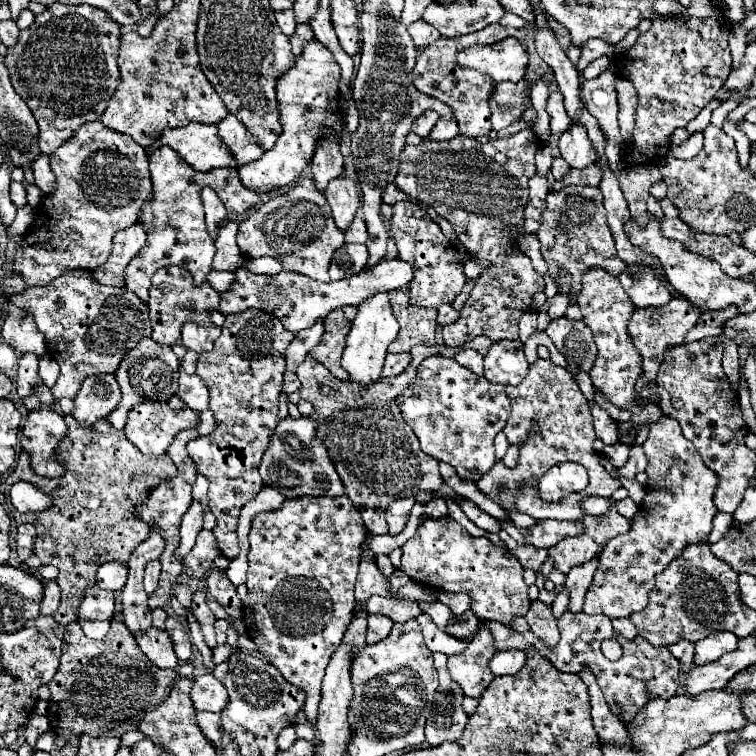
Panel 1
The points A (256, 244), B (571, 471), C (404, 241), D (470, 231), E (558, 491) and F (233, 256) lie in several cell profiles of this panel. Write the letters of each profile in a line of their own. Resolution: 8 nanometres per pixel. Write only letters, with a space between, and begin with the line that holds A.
A
B E
C
D
F

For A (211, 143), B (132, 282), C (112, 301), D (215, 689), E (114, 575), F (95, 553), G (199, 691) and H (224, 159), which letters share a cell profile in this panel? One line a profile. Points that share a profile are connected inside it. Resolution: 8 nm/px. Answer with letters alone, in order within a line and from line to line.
A H
B
C
D G
E
F

